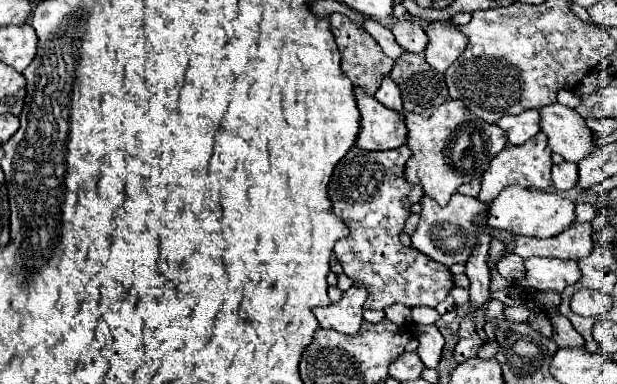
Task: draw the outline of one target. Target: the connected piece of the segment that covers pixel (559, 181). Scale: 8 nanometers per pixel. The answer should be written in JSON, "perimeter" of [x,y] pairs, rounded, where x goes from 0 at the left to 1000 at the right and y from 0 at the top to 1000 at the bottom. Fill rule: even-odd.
{"perimeter":[[[908,424],[908,430],[898,430],[895,435],[895,471],[898,471],[898,487],[901,492],[927,492],[934,477],[937,477],[937,435],[934,424]]]}

